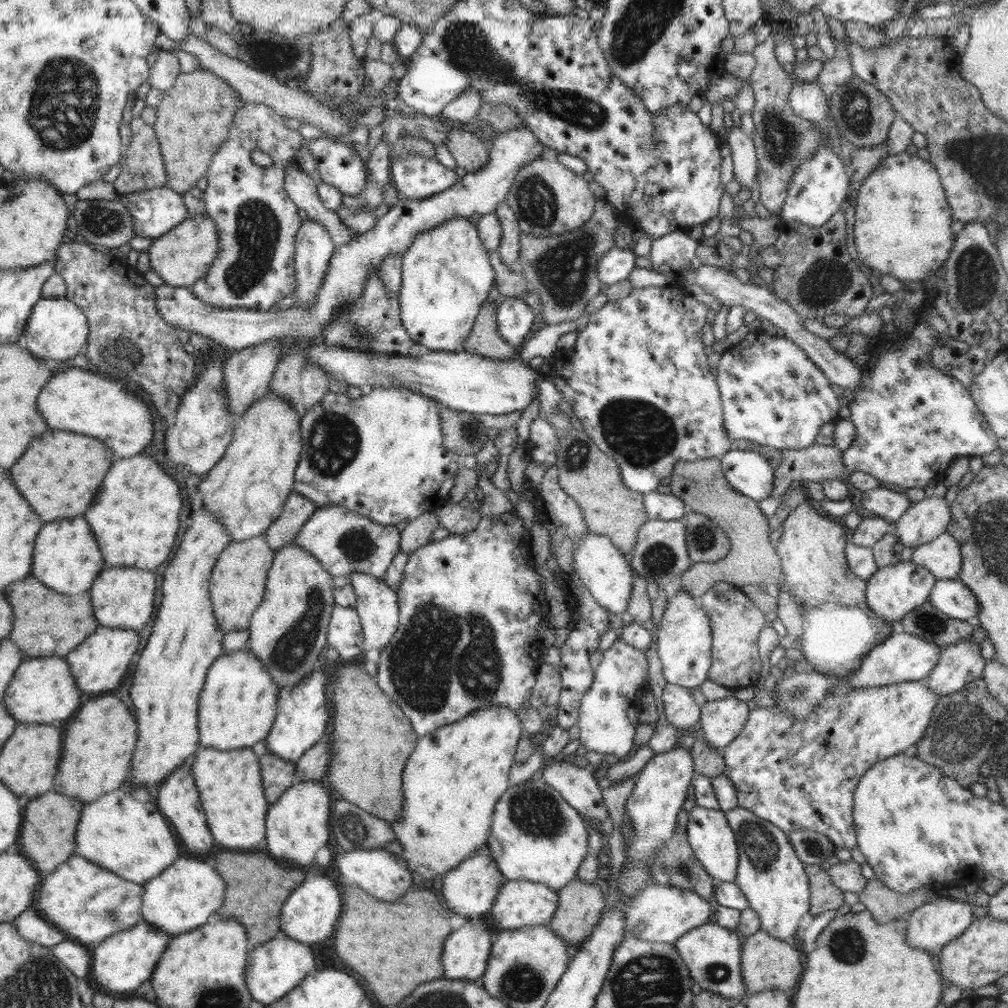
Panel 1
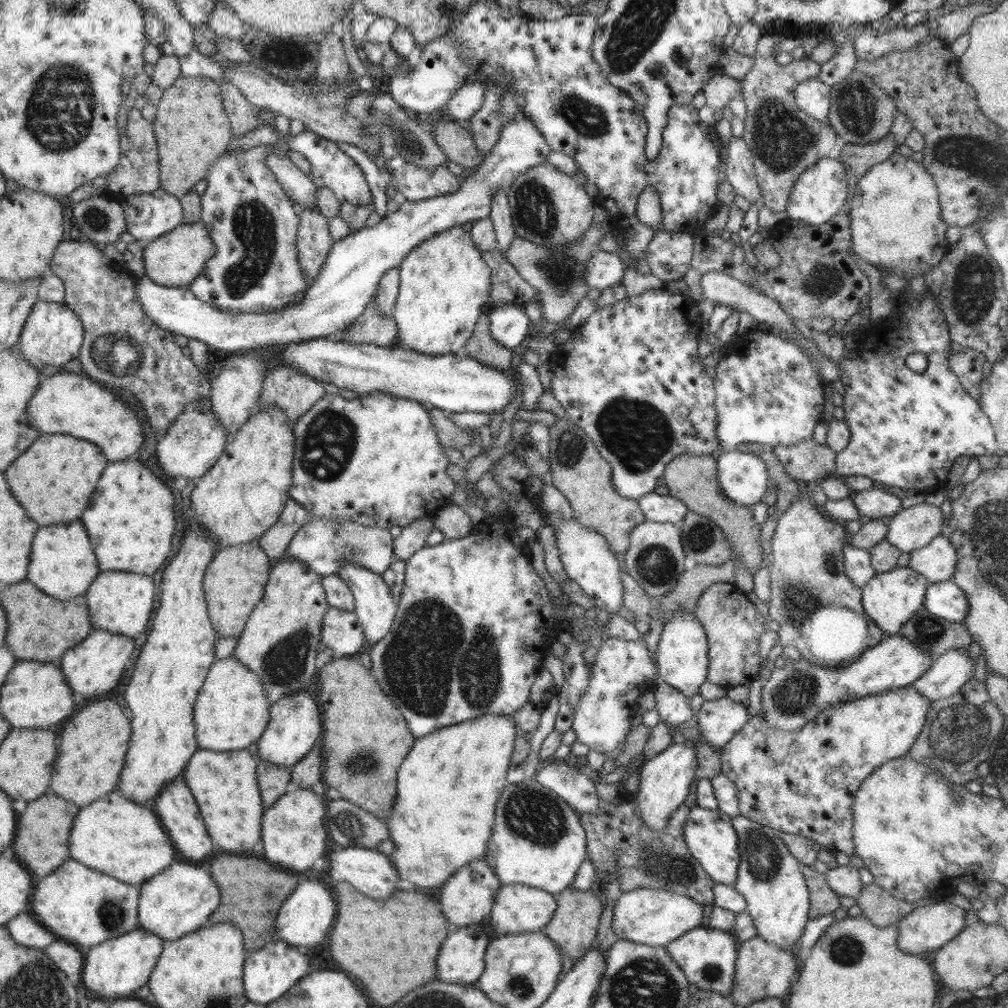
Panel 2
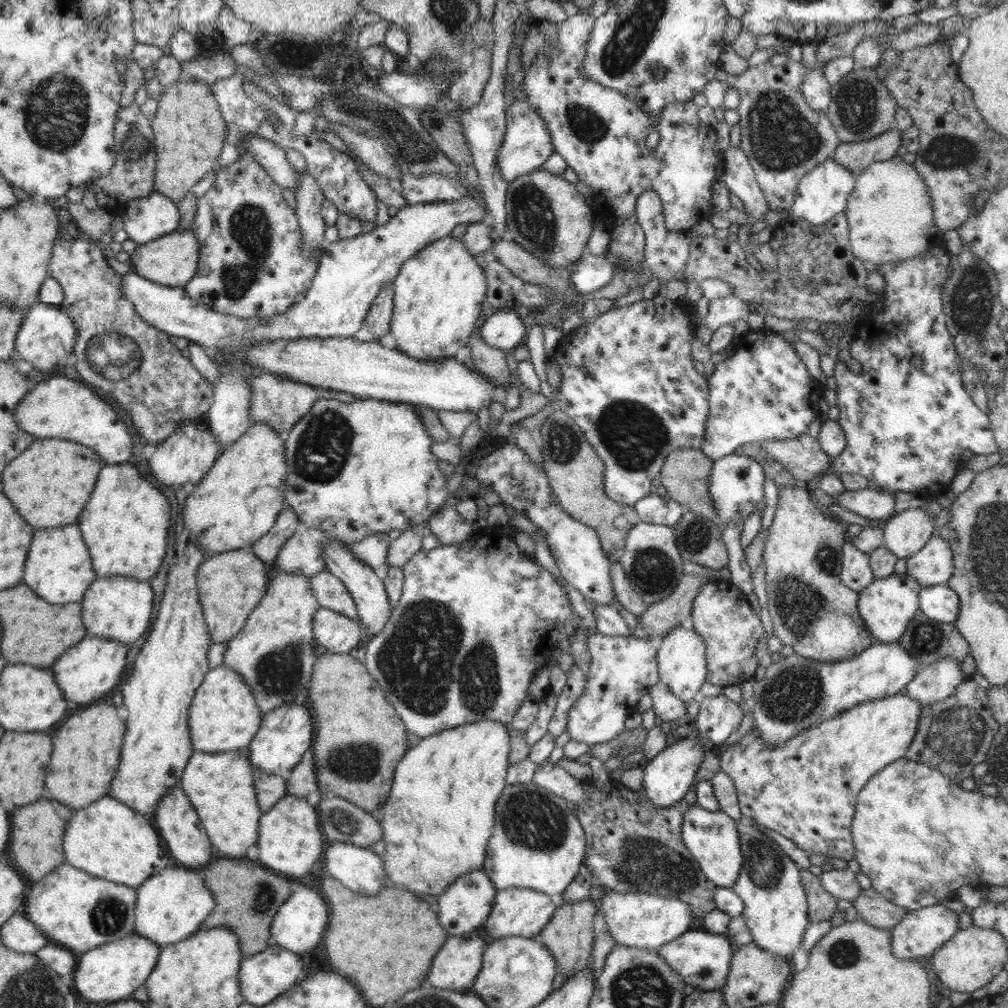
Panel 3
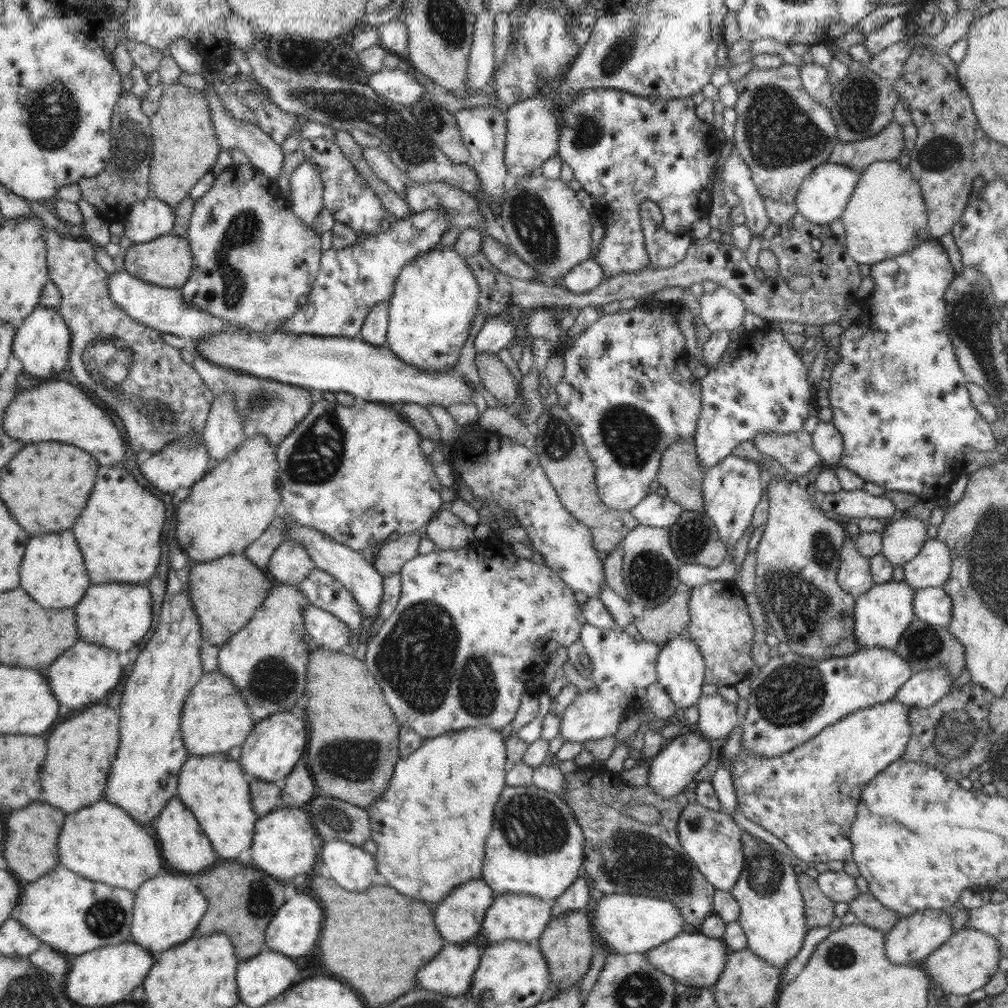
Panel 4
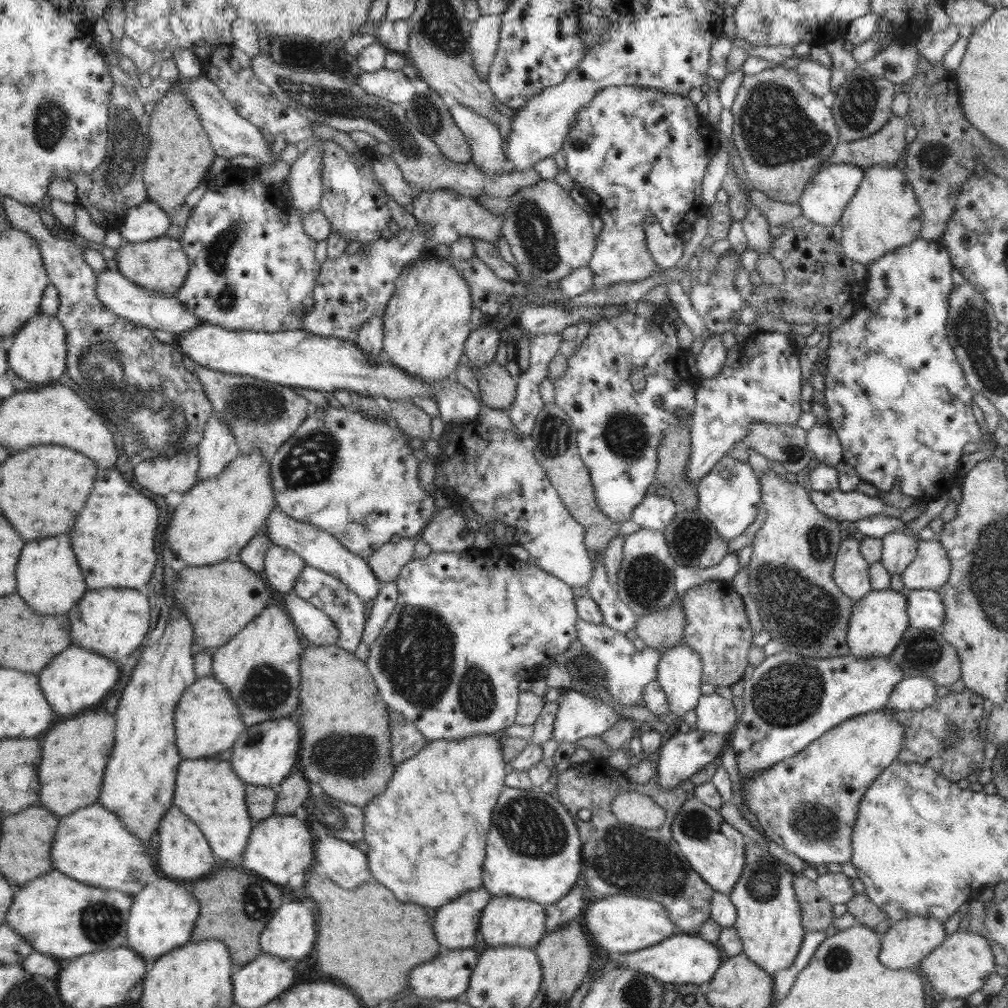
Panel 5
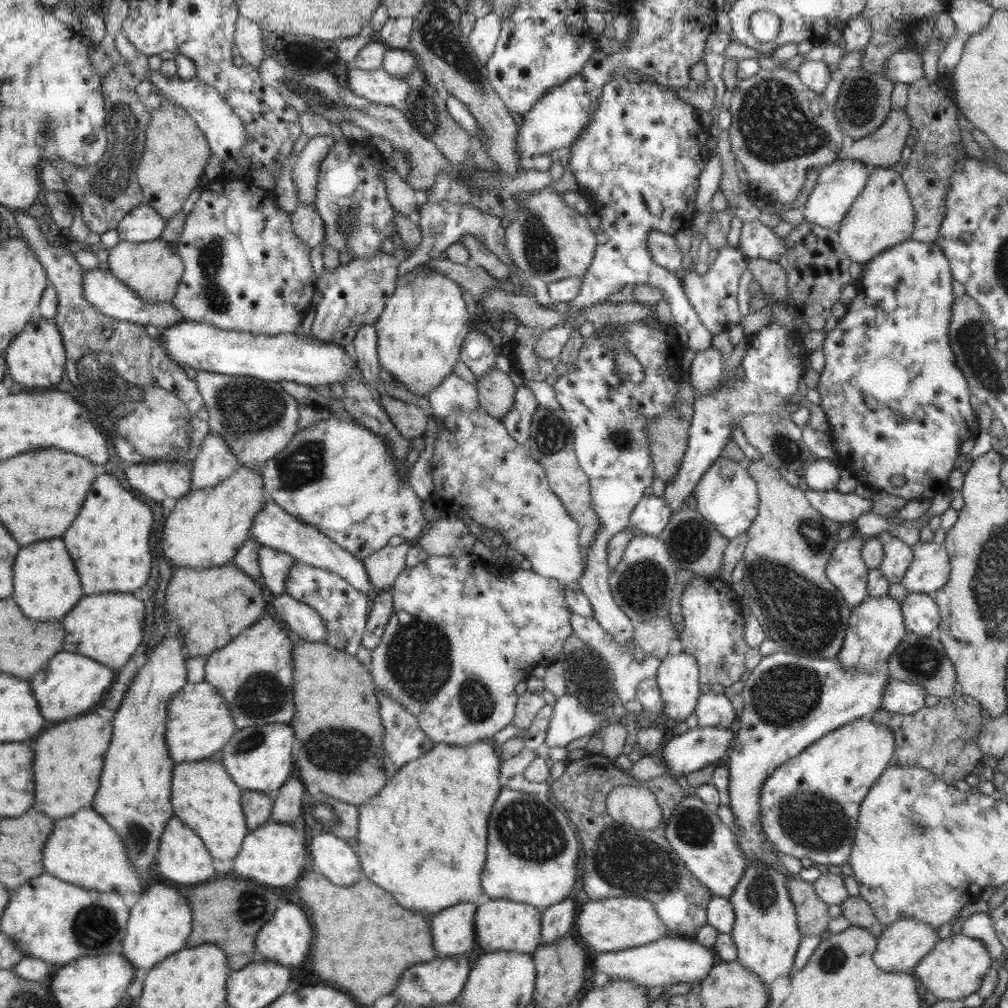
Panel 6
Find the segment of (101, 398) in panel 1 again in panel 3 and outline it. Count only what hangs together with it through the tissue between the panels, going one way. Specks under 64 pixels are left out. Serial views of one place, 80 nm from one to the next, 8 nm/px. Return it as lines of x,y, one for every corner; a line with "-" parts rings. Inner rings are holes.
53,377
35,383
34,389
28,391
28,394
17,404
15,408
15,421
17,425
28,434
35,438
54,438
62,440
73,440
78,444
84,444
98,452
98,456
108,464
120,464
126,462
132,456
132,447
134,440
132,434
128,432
128,426
125,420
122,420
120,414
114,411
114,407
108,405
103,399
100,399
90,385
82,381
75,381
68,377

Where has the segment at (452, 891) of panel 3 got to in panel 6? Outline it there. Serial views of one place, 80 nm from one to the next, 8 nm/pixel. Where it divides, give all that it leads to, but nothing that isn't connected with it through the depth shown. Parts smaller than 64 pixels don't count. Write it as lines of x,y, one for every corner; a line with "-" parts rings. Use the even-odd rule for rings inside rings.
463,902
431,917
429,926
437,957
456,959
472,952
477,942
474,928
476,909
476,902

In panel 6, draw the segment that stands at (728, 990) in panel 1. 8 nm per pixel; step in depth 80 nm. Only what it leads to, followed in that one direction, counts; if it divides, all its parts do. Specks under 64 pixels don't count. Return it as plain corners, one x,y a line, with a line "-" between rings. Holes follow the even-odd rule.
664,937
639,947
619,951
596,953
592,970
603,972
610,980
632,980
640,987
672,986
701,983
714,968
714,951
690,937

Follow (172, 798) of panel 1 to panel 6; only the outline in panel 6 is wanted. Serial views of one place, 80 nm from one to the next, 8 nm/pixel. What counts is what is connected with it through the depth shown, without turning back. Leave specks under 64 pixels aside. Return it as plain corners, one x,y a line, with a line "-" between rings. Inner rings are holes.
177,816
167,822
163,828
160,842
160,850
156,855
156,866
162,878
166,878
170,883
184,884
184,886
197,886
200,883
209,882
214,878
216,870
214,869
213,858
202,842
202,839
187,824
184,824

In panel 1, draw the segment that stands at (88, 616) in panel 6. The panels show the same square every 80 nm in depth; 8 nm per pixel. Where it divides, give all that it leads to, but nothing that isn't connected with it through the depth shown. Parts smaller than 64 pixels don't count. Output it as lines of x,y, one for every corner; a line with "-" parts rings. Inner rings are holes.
118,566
102,569
89,590
94,617
99,626
140,631
150,622
151,614
154,612
156,598
154,588
156,588
154,571

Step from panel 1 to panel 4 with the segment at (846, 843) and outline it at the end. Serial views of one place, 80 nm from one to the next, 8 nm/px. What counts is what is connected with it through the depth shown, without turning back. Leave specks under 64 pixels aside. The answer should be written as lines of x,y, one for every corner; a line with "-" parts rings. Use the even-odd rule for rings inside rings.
894,698
882,704
862,708
827,726
820,734
808,742
803,742
794,750
774,758
760,757
760,754
742,747
736,758
724,764
730,771
736,787
740,812
748,820
777,836
804,862
853,860
850,831
858,803
861,801
861,789
881,770
902,759
911,735
911,726
908,722
911,708
912,706
906,706

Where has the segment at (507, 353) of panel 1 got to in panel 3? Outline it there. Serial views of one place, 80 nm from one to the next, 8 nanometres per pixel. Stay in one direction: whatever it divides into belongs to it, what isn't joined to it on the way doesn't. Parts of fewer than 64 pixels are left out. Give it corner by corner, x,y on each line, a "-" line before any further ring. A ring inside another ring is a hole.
478,329
470,337
468,347
471,350
474,366
479,370
496,388
505,388
510,382
511,370
506,362
506,351
490,346

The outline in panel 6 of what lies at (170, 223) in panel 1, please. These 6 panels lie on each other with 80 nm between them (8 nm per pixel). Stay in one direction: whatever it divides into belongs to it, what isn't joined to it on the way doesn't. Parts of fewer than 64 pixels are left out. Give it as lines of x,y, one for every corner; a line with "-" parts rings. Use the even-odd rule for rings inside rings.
140,204
119,216
117,223
121,241
142,243
160,239
167,221
151,206

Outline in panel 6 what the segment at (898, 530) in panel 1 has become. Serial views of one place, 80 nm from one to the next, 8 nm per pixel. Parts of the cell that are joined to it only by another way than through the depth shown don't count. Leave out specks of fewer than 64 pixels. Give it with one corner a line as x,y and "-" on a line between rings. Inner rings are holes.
887,532
878,533
876,538
882,542
884,552
879,566
881,573
890,584
900,583
914,560
912,547

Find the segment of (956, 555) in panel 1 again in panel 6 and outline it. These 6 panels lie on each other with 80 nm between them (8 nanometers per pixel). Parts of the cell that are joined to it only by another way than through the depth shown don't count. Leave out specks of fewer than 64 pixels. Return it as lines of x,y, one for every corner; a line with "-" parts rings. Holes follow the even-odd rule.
919,541
912,553
914,560
901,580
907,591
933,593
948,582
951,564
943,544

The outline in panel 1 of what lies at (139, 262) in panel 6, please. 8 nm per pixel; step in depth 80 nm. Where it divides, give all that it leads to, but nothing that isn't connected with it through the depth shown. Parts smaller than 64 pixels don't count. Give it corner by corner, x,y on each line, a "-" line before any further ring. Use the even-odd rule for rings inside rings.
205,212
183,220
165,235
152,240
146,250
149,254
149,268
166,285
190,288
205,277
209,266
215,261
218,254
218,233
214,221

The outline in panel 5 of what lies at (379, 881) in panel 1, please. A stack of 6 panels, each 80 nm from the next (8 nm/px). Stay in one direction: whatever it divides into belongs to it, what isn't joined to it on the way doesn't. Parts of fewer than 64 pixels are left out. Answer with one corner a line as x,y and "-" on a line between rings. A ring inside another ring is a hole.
333,836
315,841
318,870
338,886
352,890
364,882
375,882
366,855
352,843

